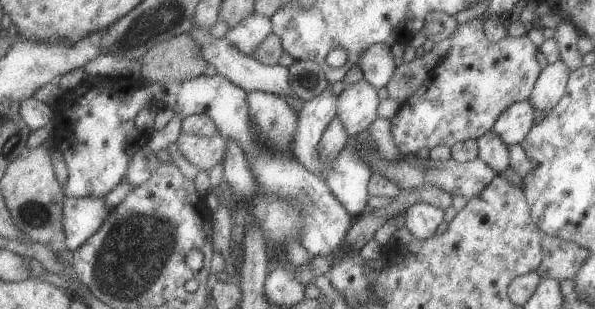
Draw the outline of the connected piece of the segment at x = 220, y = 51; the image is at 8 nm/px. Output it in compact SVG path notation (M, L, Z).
M195 26L191 33L203 44L204 56L208 59L209 64L216 68L217 73L224 75L228 80L241 86L248 92L266 91L267 93L281 96L292 105L292 108L295 109L299 115L301 114L301 110L306 104L306 101L301 99L295 93L289 67L281 65L265 65L258 59L239 51L233 44L228 42L228 39L216 39L211 32L211 28L198 28L198 26Z

